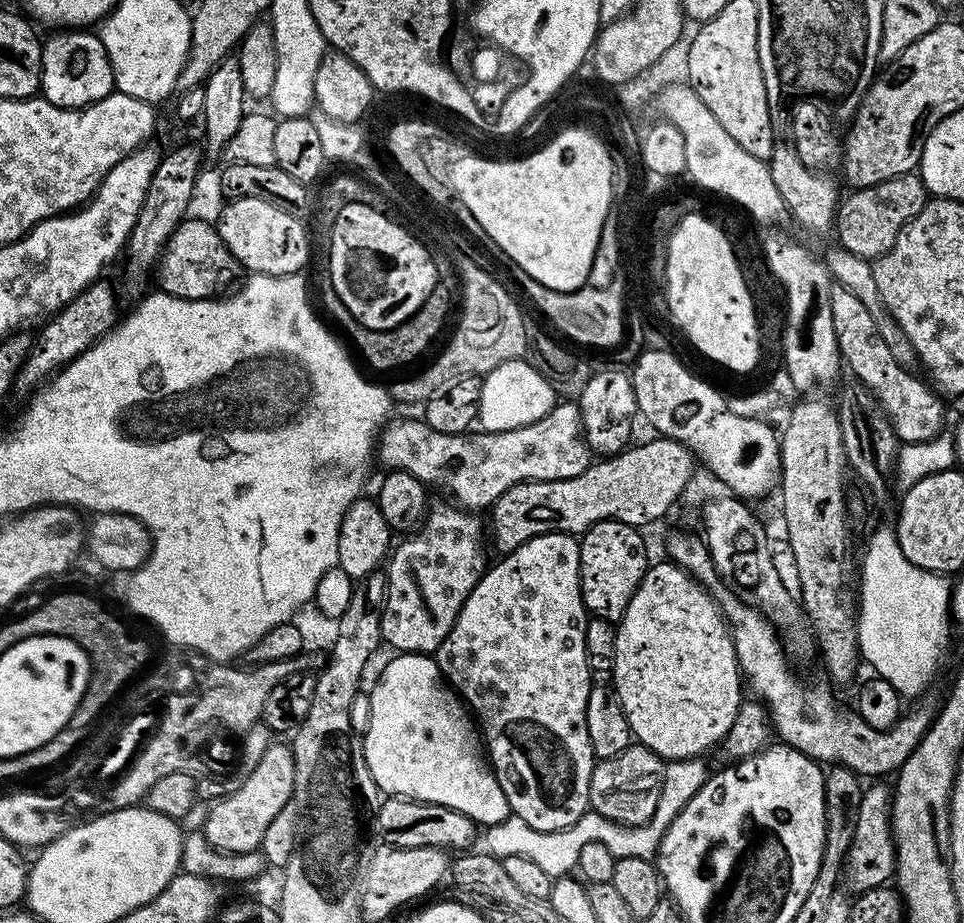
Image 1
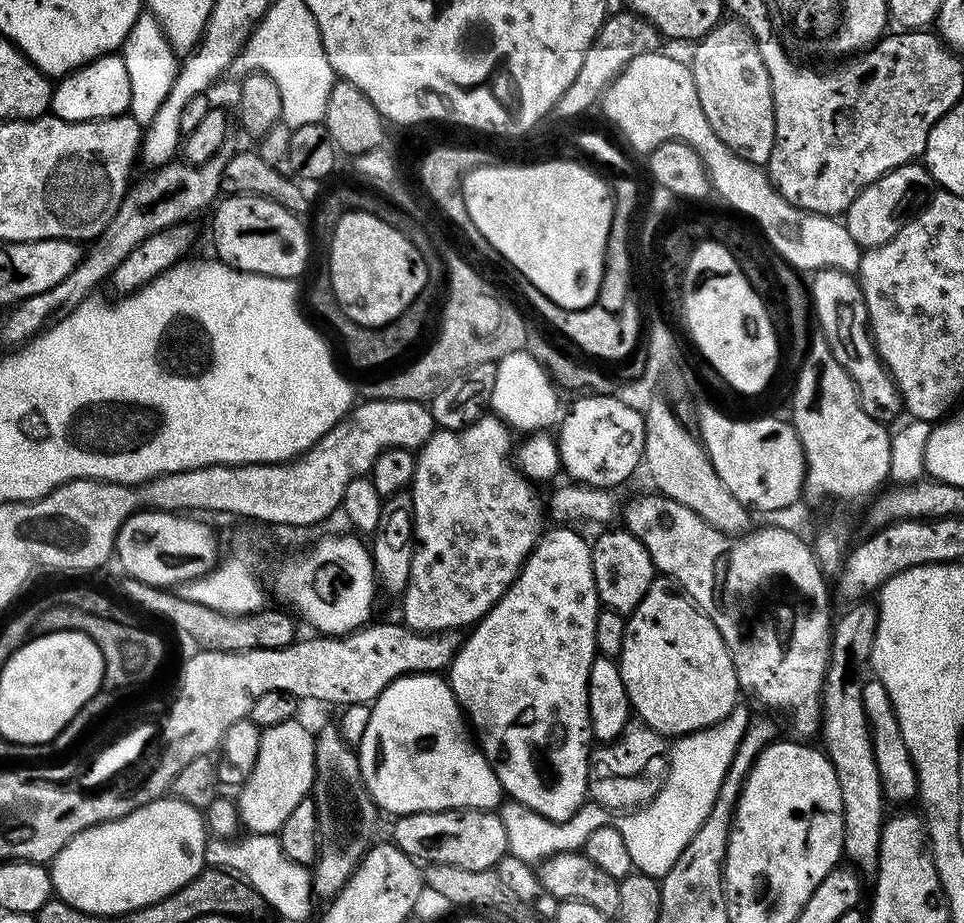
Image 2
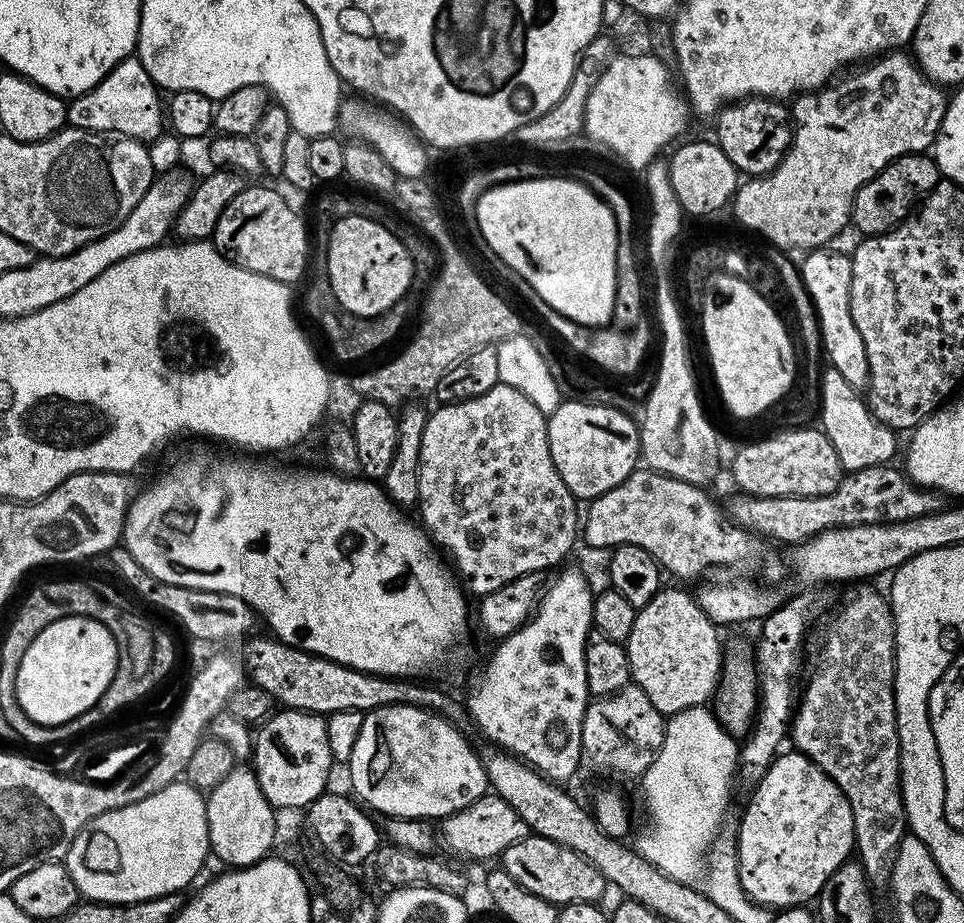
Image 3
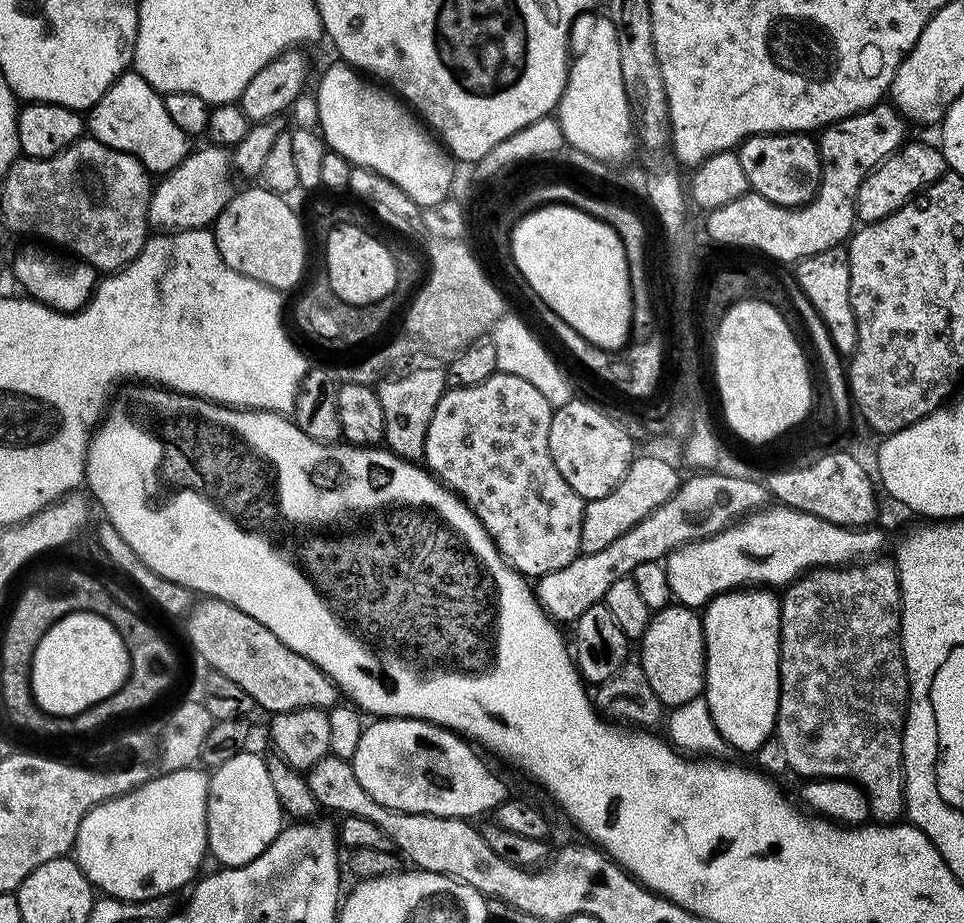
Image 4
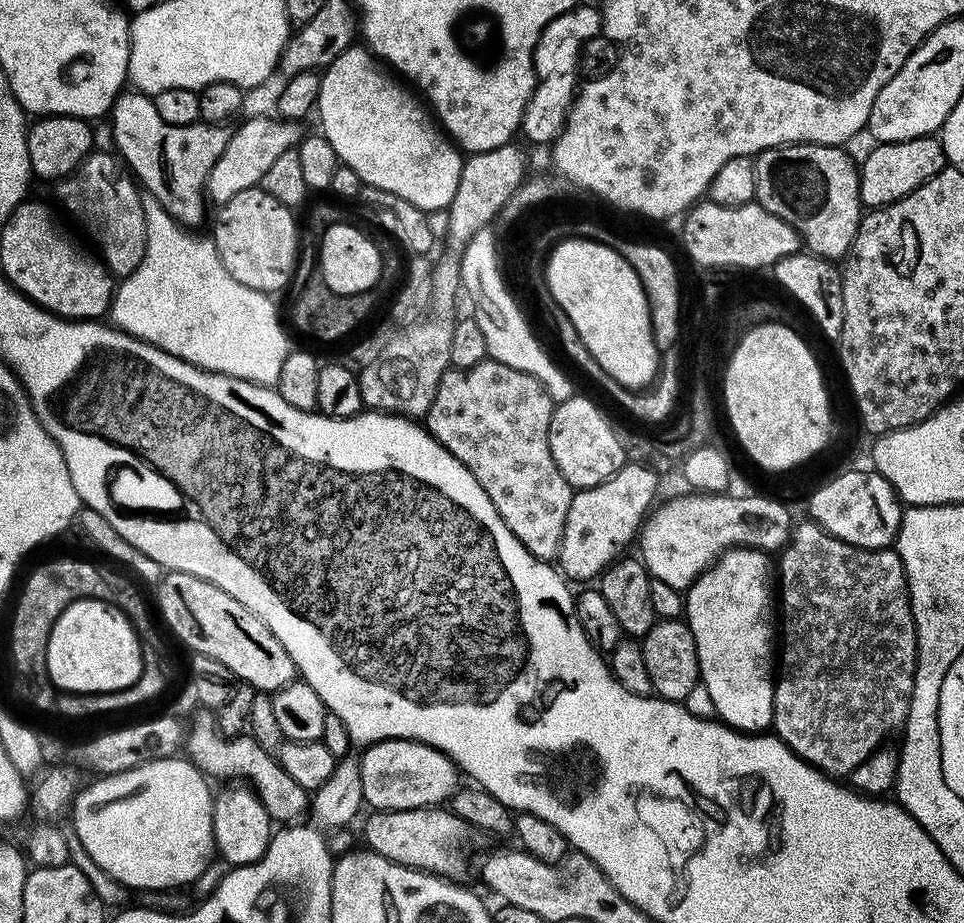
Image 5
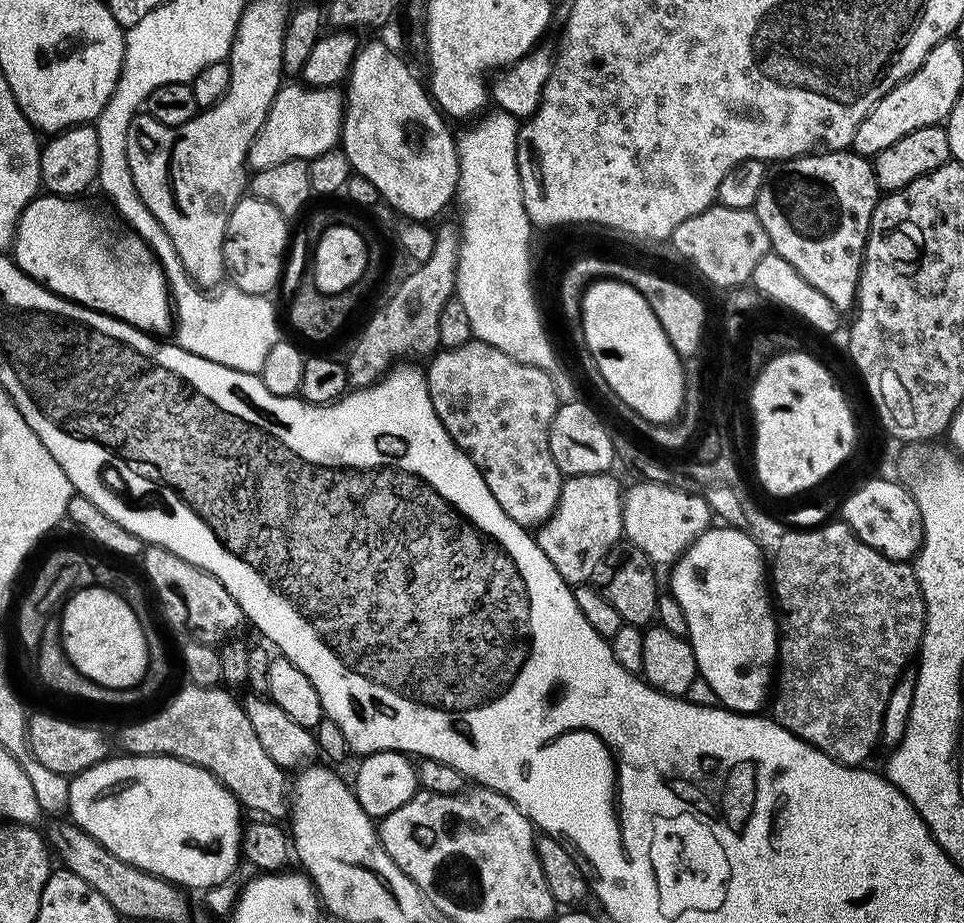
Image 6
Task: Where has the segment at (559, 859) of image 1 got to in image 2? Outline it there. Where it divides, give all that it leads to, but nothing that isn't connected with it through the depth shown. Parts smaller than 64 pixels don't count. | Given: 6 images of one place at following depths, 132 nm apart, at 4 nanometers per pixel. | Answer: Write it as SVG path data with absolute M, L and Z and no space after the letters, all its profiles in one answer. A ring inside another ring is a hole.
M737 706L714 726L677 736L671 741L668 776L656 797L644 807L625 811L614 820L635 871L662 878L670 866L678 862L682 850L686 850L686 842L698 834L698 826L706 822L706 814L710 814L718 798L722 778L726 778L726 770L730 770L730 762L738 750L738 742L742 742L742 734L746 734L749 719L750 712L744 706ZM509 799L501 803L499 809L502 826L506 826L506 842L509 853L522 858L527 864L536 866L540 861L559 852L579 852L591 833L599 827L610 824L610 812L598 804L586 802L576 813L565 820L551 820L534 810L530 806L522 806L517 800Z

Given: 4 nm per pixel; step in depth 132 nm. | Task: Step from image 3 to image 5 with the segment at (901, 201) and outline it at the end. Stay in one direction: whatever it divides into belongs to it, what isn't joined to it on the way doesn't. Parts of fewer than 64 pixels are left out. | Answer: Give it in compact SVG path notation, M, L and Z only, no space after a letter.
M935 135L910 138L906 142L877 143L868 152L868 157L858 164L860 174L860 203L865 209L884 208L887 204L906 198L918 186L922 186L934 174L946 166L944 145Z

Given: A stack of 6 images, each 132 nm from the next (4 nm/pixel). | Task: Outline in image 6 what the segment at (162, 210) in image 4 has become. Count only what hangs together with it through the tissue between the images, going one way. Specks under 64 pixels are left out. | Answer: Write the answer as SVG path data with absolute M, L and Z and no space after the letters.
M300 82L288 83L278 90L270 106L270 114L266 114L266 123L250 146L249 169L261 172L270 166L278 166L278 162L310 161L341 143L340 129L344 123L345 93L339 87L313 88Z

